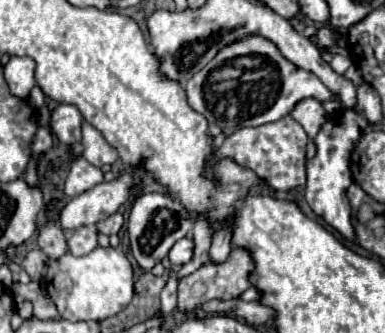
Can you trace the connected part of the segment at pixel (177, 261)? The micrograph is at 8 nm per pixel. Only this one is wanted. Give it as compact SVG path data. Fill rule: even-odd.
M189 237L177 241L169 251L169 261L173 265L185 265L191 259L193 259L193 239L189 239Z

